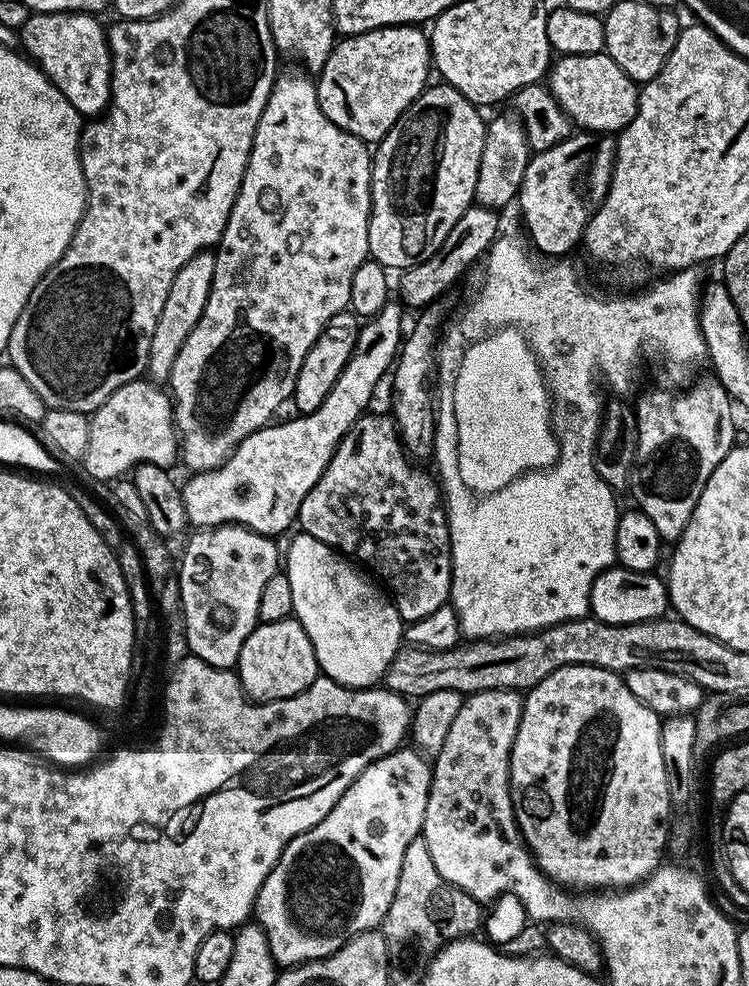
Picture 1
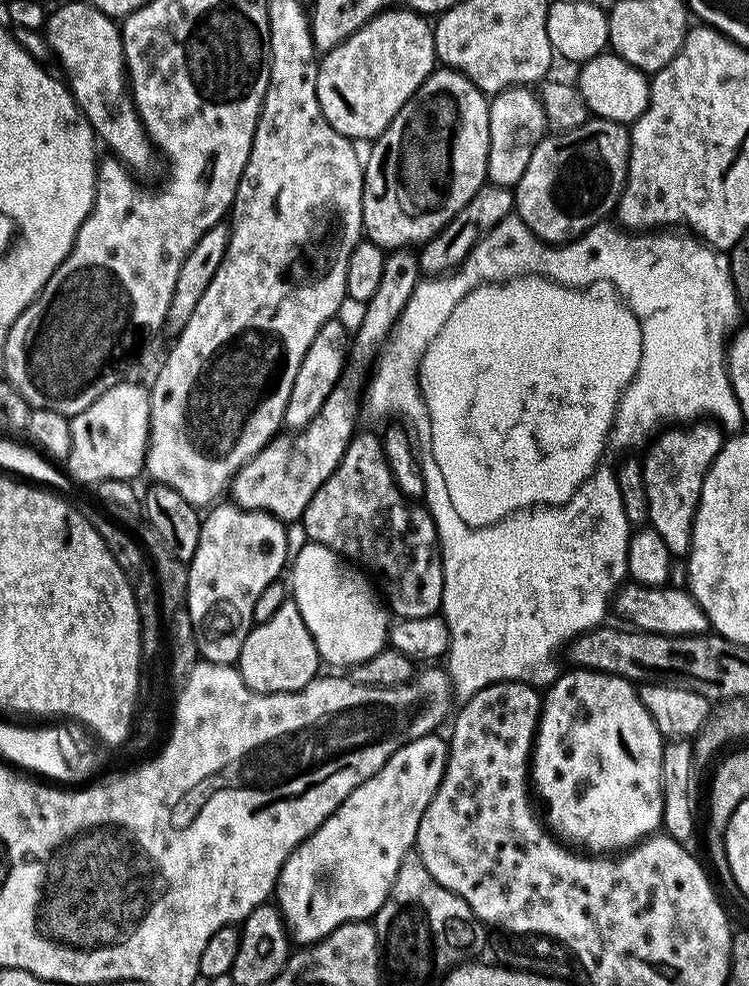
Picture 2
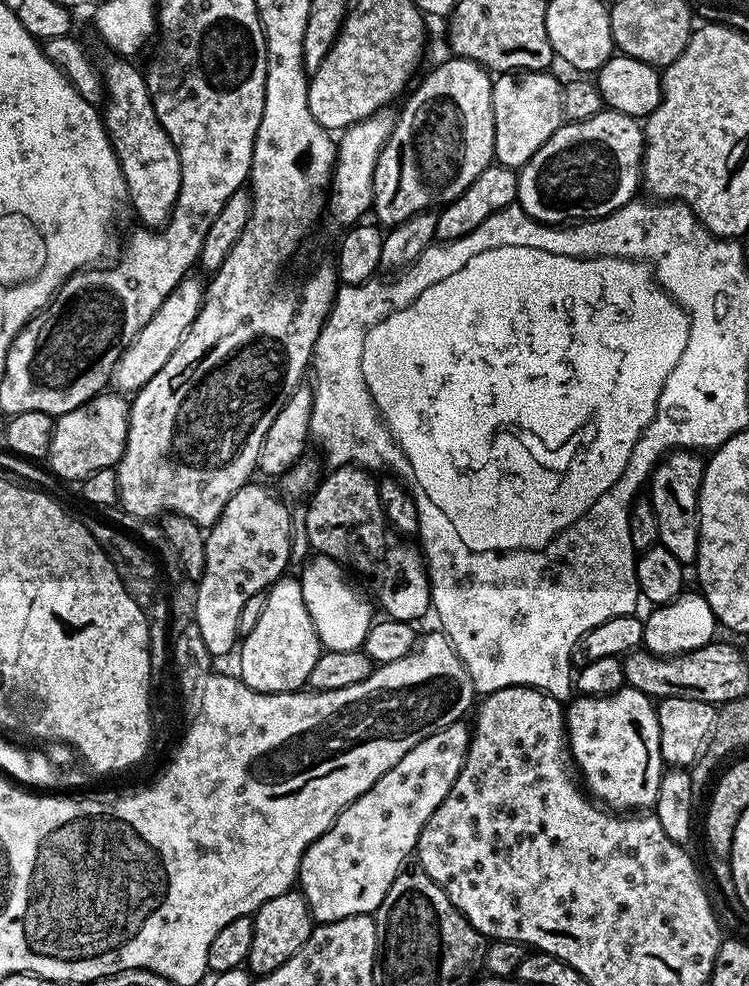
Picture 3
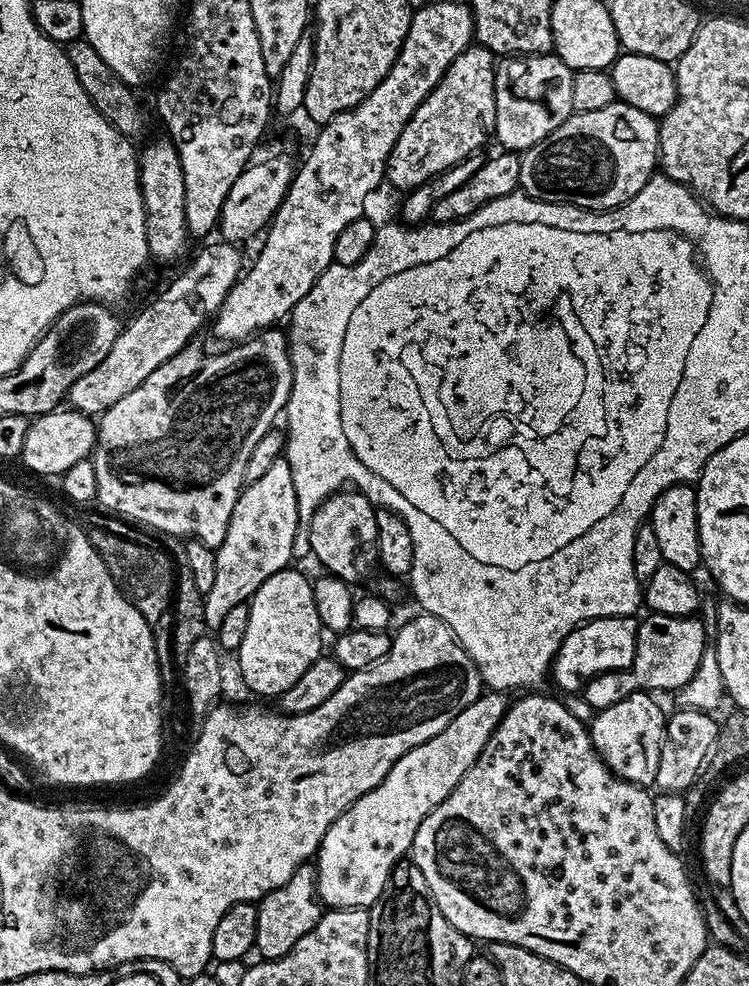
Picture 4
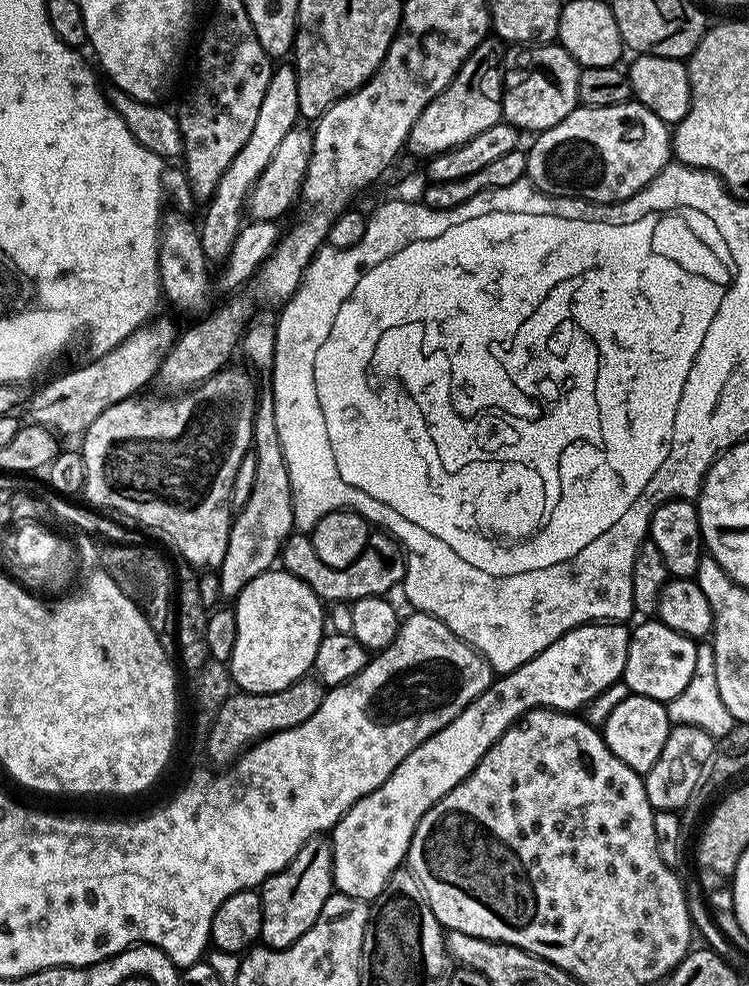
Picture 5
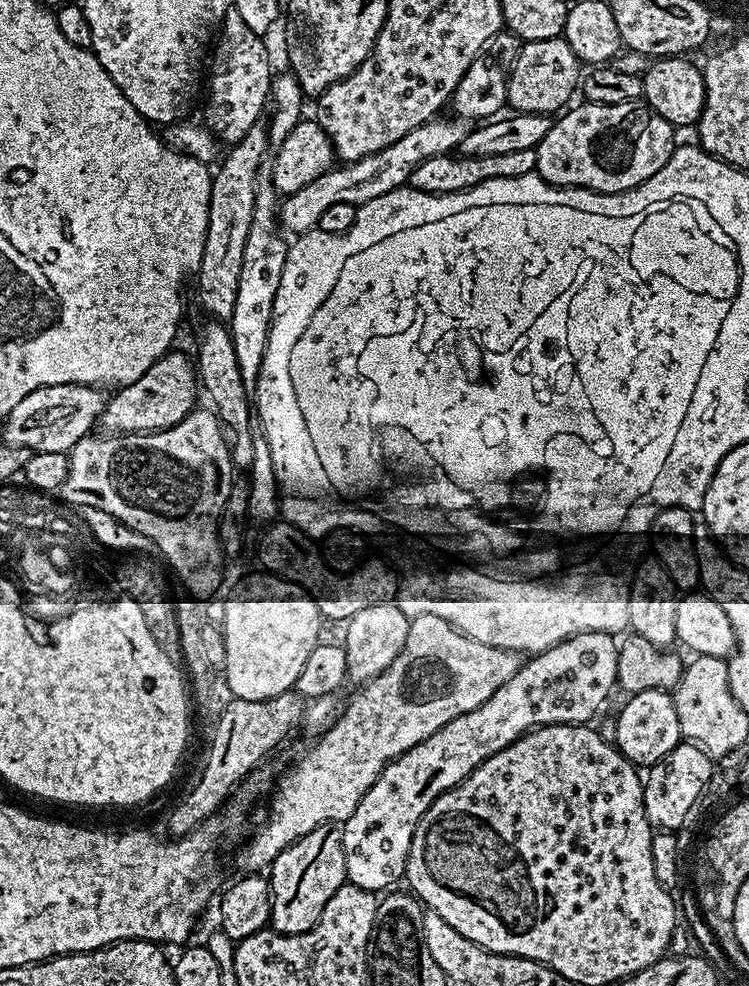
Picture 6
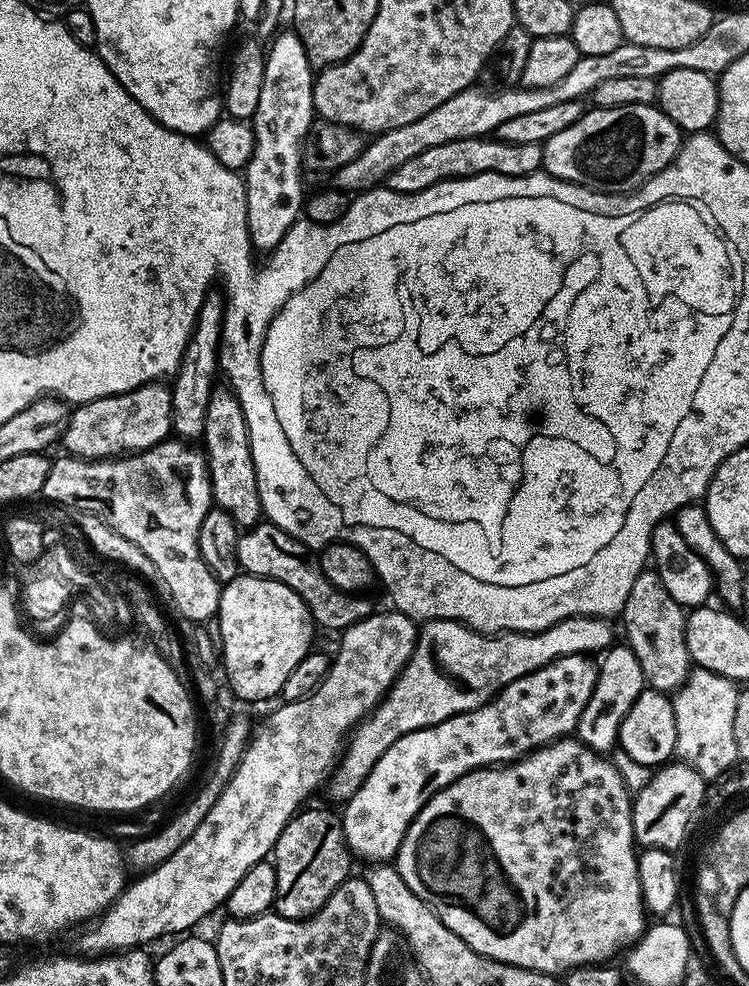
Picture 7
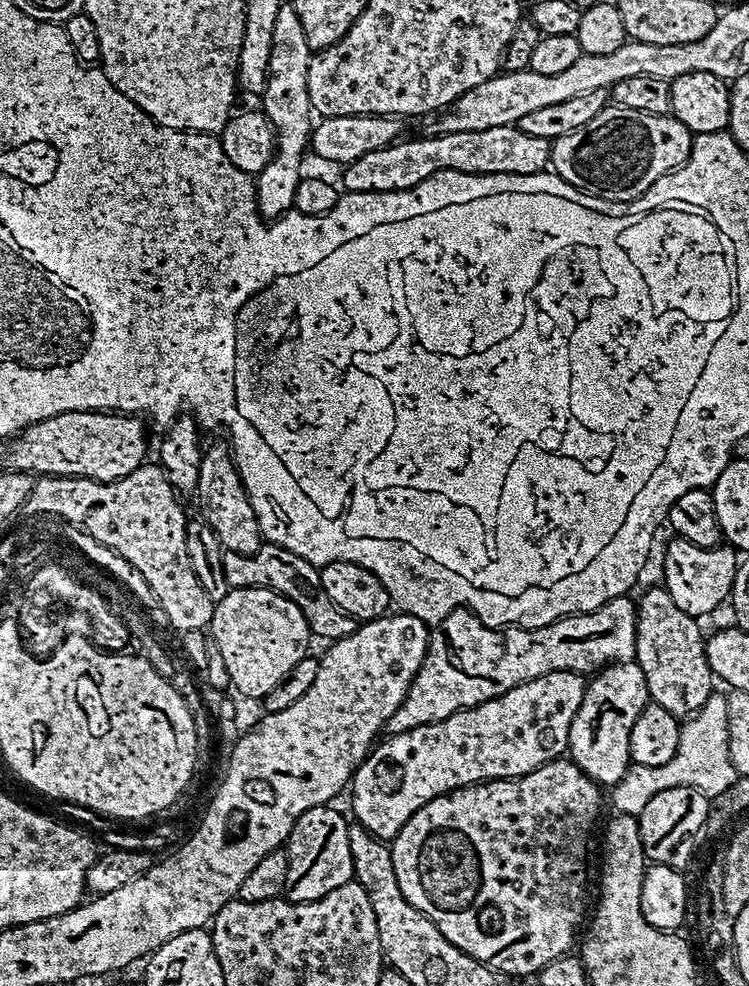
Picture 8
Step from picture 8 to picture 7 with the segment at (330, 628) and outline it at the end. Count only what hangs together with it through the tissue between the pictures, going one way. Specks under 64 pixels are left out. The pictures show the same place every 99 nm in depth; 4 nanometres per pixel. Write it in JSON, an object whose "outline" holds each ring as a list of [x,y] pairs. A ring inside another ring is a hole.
{"outline":[[[261,522],[241,531],[238,538],[238,562],[247,575],[277,580],[290,586],[290,590],[294,590],[294,594],[306,602],[313,621],[319,627],[321,624],[324,628],[343,630],[373,615],[374,607],[367,600],[367,595],[338,590],[326,578],[326,574],[322,574],[319,559],[310,549],[273,524]]]}

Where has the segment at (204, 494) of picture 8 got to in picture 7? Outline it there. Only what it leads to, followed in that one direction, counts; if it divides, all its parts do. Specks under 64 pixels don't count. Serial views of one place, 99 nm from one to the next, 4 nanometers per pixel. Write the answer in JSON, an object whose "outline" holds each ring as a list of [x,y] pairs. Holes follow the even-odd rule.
{"outline":[[[213,387],[210,403],[206,405],[206,422],[202,437],[202,451],[208,462],[208,477],[212,483],[215,507],[221,508],[240,529],[247,530],[261,523],[258,478],[254,474],[254,458],[250,450],[250,434],[246,414],[231,387]]]}

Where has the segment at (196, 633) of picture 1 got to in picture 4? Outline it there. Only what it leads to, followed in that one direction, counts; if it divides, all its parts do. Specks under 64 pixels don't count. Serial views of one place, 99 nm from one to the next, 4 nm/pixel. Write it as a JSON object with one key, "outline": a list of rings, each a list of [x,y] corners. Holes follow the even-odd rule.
{"outline":[[[287,459],[275,460],[258,482],[243,485],[226,526],[226,538],[214,549],[214,586],[204,593],[204,613],[209,629],[216,629],[233,606],[251,601],[258,586],[262,586],[270,574],[278,574],[293,563],[294,534],[300,520],[294,474],[290,474]]]}

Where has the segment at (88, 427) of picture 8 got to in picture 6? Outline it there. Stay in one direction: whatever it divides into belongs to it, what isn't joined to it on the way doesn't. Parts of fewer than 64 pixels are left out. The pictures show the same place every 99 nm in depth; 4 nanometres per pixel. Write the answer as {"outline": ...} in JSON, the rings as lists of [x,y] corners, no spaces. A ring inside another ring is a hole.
{"outline":[[[170,350],[138,382],[117,387],[113,396],[107,397],[104,412],[99,423],[105,424],[107,431],[112,434],[127,434],[129,432],[157,432],[163,428],[174,426],[186,418],[186,414],[197,407],[198,368],[193,357],[184,352]]]}

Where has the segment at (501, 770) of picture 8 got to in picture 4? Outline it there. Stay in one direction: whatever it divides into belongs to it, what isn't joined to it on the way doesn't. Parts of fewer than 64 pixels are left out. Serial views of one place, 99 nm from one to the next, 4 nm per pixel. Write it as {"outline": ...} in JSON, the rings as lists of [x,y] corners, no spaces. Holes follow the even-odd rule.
{"outline":[[[607,616],[606,618],[598,618],[597,620],[587,620],[586,623],[580,624],[575,630],[572,631],[568,637],[560,643],[559,650],[556,651],[556,656],[552,660],[552,666],[550,669],[550,680],[553,680],[558,687],[561,688],[561,693],[564,694],[576,694],[581,691],[580,687],[583,684],[588,684],[591,682],[595,676],[600,676],[603,672],[620,672],[623,670],[631,669],[632,663],[634,662],[634,650],[636,649],[636,635],[638,634],[638,620],[636,616]],[[485,691],[470,706],[452,717],[446,730],[434,734],[426,742],[422,742],[416,748],[412,748],[378,782],[378,786],[371,788],[362,798],[358,798],[348,807],[336,821],[326,830],[319,849],[314,857],[316,869],[316,895],[320,898],[321,905],[329,909],[334,908],[367,908],[371,909],[379,900],[382,890],[388,881],[388,875],[396,863],[403,861],[409,855],[412,847],[412,839],[418,830],[420,823],[458,786],[462,774],[470,770],[470,766],[482,754],[482,746],[490,738],[490,734],[498,726],[498,722],[504,717],[510,700],[503,691]]]}

